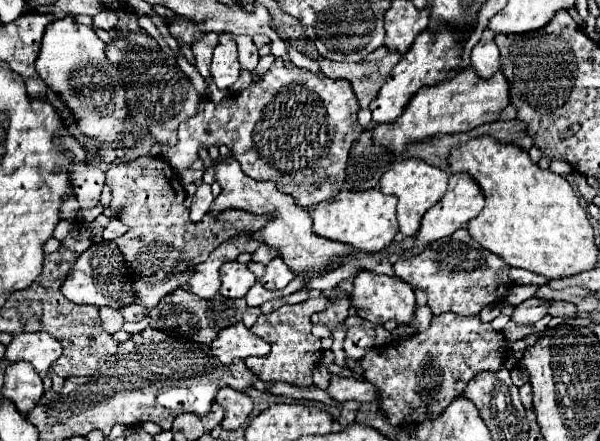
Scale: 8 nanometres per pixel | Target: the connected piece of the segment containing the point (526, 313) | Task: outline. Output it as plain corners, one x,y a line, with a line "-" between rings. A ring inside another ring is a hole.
531,297
531,299
523,301
521,305
517,305
517,307
513,309
511,321
515,321
515,323
525,323
525,325
533,325
533,323
537,323
539,319
543,319
545,315
547,315
547,301
537,299
537,297

